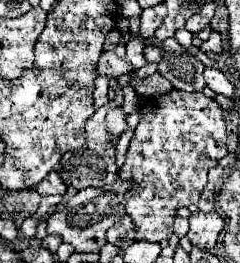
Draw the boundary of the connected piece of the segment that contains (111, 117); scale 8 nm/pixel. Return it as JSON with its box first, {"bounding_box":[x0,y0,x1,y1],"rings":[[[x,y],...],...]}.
{"bounding_box":[106,107,126,137],"rings":[[[112,107],[112,109],[108,109],[106,129],[108,129],[108,133],[114,135],[114,137],[120,137],[120,133],[126,129],[126,113],[124,113],[122,107]]]}

